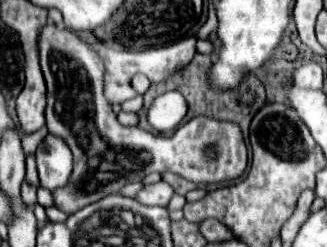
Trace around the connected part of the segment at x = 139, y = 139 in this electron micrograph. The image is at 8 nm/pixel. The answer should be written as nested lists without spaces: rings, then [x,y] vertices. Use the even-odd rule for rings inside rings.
[[[48,23],[38,35],[38,55],[48,87],[46,127],[52,135],[64,137],[74,155],[74,171],[68,185],[54,193],[56,207],[64,213],[72,215],[84,205],[96,203],[116,193],[122,185],[140,181],[150,173],[172,171],[194,183],[220,183],[244,173],[248,153],[236,123],[194,117],[168,135],[122,127],[112,113],[112,105],[104,99],[104,65],[88,43],[78,39],[76,33]],[[208,147],[216,151],[214,161],[206,157]]]

